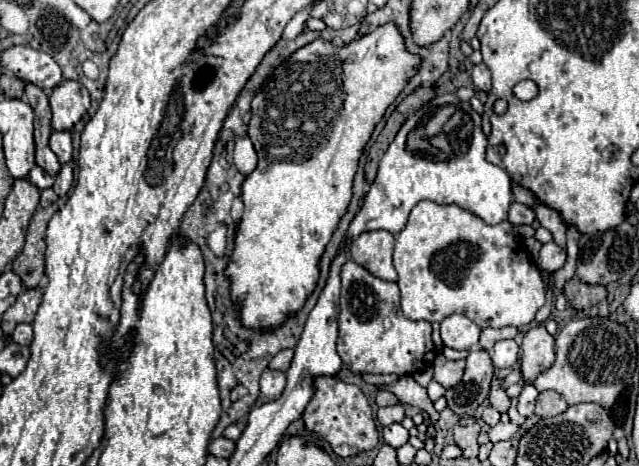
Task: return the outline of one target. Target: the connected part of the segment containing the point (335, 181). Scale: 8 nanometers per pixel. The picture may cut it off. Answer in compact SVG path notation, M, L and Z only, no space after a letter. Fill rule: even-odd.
M390 21L342 47L326 39L314 39L282 61L256 91L248 137L258 153L258 167L242 185L244 215L236 227L234 249L224 271L230 279L230 297L238 309L240 325L246 329L276 329L316 289L316 281L320 279L320 253L324 253L352 199L352 179L364 145L386 109L420 71L420 63L420 55L406 49L404 35Z

